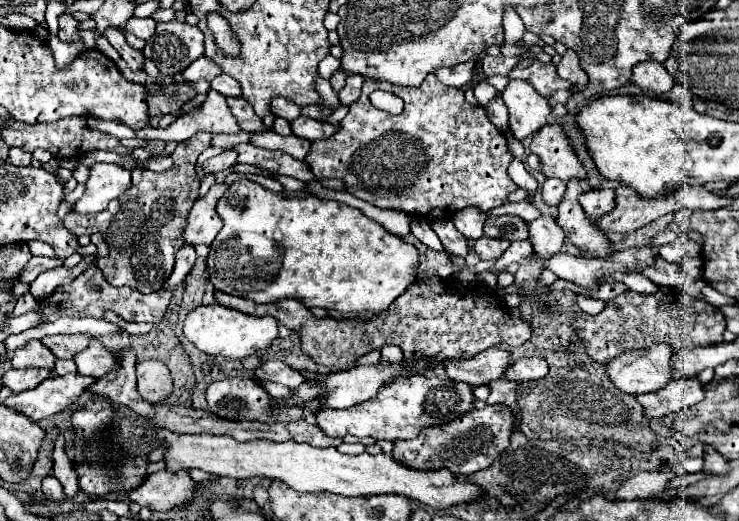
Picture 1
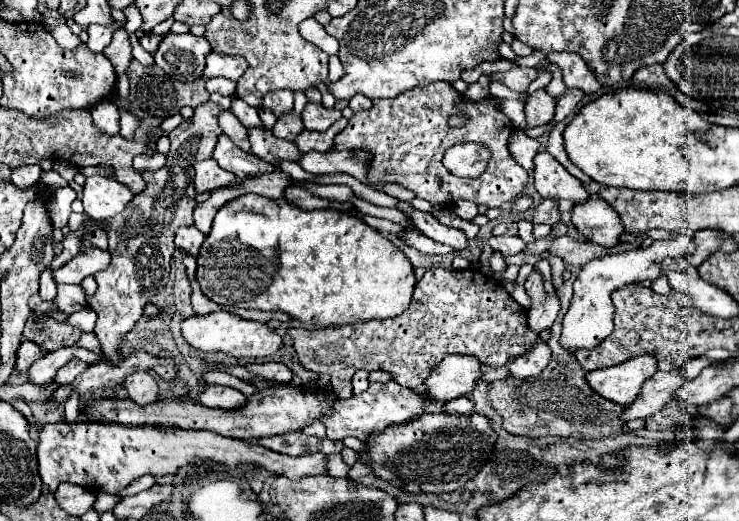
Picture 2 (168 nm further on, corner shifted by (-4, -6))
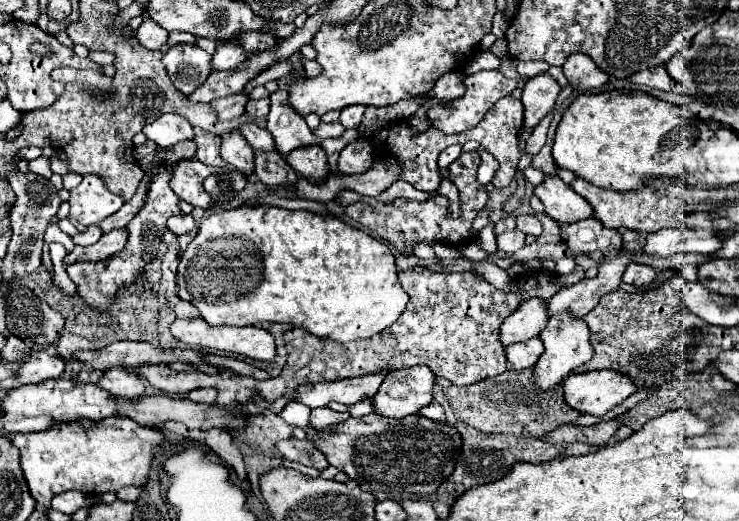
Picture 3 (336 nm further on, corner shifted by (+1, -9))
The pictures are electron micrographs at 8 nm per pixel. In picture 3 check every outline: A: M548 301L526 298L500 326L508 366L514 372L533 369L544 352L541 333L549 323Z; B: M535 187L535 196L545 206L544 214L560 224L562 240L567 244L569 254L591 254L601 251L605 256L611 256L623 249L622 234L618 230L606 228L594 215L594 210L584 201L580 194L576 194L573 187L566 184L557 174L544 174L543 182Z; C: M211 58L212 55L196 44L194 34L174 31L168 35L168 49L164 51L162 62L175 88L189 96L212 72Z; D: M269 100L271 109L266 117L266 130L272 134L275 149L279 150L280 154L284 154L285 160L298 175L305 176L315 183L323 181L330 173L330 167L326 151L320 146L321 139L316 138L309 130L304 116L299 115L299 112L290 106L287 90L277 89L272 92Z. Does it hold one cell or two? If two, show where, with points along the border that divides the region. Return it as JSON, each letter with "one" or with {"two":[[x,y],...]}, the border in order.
{"A":{"two":[[539,336],[535,335],[522,341],[509,343],[504,347]]},"B":{"two":[[594,215],[575,221],[568,221],[560,225]]},"C":{"two":[[195,43],[175,43],[168,46]]},"D":{"two":[[319,145],[302,145],[284,155]]}}

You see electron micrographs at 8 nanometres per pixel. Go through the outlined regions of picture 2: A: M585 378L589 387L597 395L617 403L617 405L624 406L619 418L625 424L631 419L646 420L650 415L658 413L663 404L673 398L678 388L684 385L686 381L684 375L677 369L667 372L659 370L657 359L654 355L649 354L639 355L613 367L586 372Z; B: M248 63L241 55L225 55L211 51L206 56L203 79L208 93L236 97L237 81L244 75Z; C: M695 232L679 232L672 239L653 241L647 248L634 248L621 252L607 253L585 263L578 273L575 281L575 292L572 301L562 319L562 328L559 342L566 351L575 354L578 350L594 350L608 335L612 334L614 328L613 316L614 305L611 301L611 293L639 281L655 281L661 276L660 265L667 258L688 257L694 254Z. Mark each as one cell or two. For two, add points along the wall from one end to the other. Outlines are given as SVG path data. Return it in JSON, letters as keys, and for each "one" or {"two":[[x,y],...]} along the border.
{"A":{"two":[[658,369],[641,386],[631,402],[624,406]]},"B":{"two":[[205,80],[213,76],[223,76],[236,82]]},"C":"one"}

